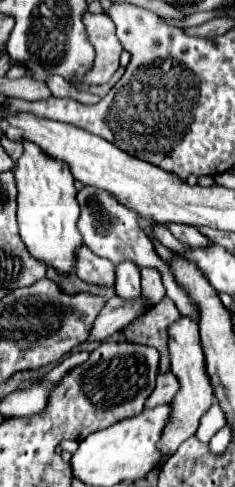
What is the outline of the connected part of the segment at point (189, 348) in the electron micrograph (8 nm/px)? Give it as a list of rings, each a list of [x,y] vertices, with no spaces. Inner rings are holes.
[[[181,316],[179,320],[175,320],[175,324],[171,324],[171,328],[167,330],[169,336],[169,360],[171,360],[171,372],[179,378],[179,392],[173,398],[171,406],[171,420],[167,424],[167,428],[163,430],[163,438],[159,448],[165,454],[173,454],[181,442],[185,442],[189,436],[195,434],[197,426],[199,426],[199,418],[209,410],[209,406],[215,402],[213,396],[213,388],[211,382],[207,380],[207,370],[205,370],[205,356],[199,344],[199,328],[195,324],[195,320],[187,320],[187,316]]]

